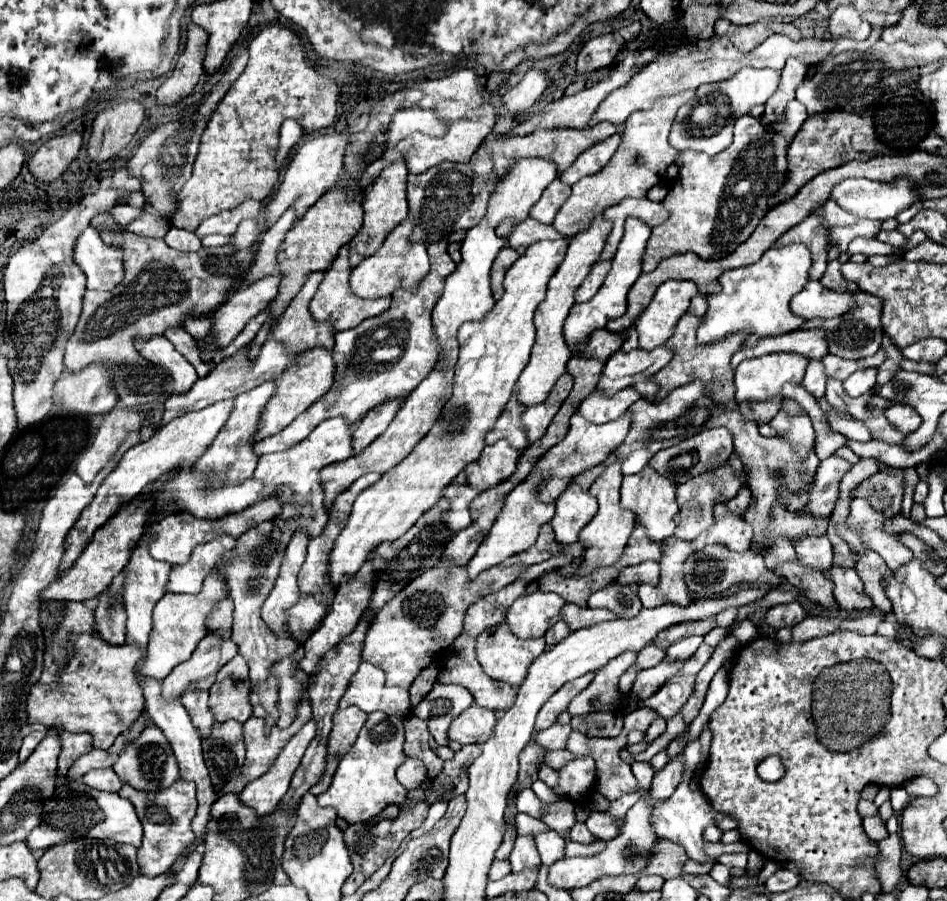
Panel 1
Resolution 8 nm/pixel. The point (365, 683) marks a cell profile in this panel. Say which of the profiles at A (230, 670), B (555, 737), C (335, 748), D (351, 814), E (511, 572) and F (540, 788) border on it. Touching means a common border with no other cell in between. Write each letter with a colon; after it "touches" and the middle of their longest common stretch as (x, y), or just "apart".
A: apart
B: apart
C: touches (354, 706)
D: touches (387, 714)
E: touches (384, 674)
F: apart

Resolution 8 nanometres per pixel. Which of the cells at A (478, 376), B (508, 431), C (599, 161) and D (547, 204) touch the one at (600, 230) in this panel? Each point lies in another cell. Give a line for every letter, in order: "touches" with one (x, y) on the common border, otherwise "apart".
A: touches (536, 309)
B: touches (517, 398)
C: apart
D: apart

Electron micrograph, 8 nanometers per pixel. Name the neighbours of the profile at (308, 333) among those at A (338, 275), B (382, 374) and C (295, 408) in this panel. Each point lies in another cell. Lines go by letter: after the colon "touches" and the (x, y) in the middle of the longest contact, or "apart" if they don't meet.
A: touches (311, 302)
B: touches (333, 339)
C: touches (316, 346)

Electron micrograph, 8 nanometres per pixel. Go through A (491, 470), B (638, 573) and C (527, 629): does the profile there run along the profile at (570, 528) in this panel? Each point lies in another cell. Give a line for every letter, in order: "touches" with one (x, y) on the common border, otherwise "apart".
A: apart
B: apart
C: apart

